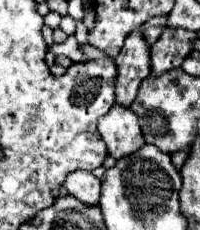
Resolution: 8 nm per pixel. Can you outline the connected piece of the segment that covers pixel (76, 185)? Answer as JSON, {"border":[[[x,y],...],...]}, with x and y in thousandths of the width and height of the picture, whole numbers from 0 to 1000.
{"border":[[[370,739],[370,757],[340,757],[340,774],[320,783],[320,817],[410,887],[490,887],[500,783],[460,748]]]}

